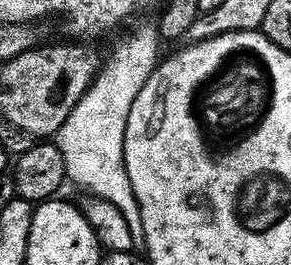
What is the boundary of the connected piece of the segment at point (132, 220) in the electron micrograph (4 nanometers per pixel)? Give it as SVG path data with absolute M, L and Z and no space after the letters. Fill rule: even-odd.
M154 29L139 30L135 38L125 39L115 50L115 70L100 69L91 81L91 87L87 89L85 100L78 102L73 112L69 112L57 135L57 145L65 160L67 178L75 181L81 189L88 190L88 195L117 208L136 240L143 237L143 225L133 184L129 184L127 169L123 166L125 128L129 120L129 108L133 108L137 92L141 92L145 80L155 71L160 61L159 45L161 42Z

